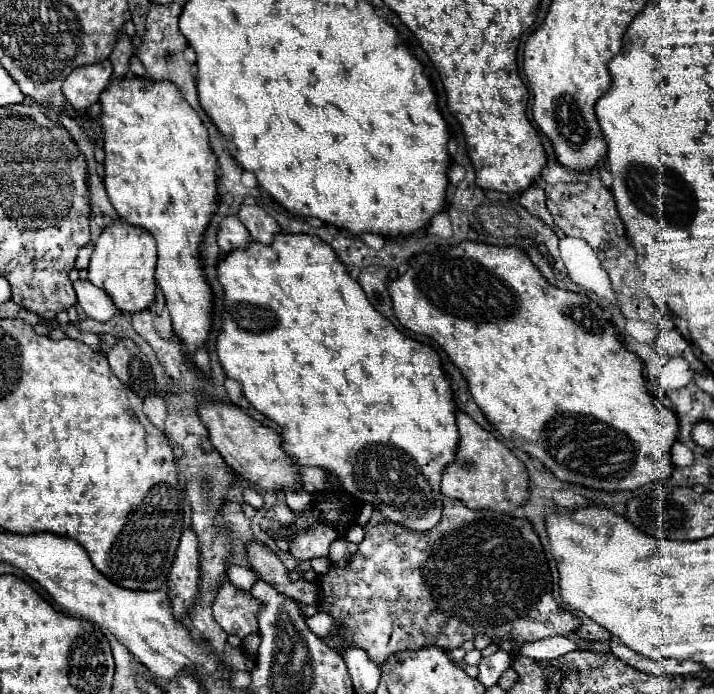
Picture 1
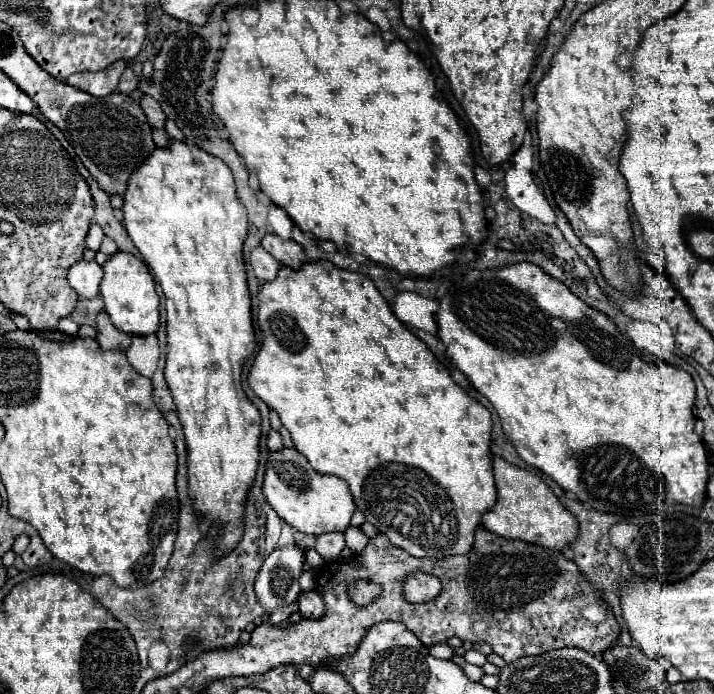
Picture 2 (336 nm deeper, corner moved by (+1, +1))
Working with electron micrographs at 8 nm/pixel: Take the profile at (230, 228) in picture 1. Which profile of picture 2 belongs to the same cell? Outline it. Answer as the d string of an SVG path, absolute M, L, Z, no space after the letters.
M257 246L257 248L253 248L251 250L251 254L249 254L249 262L251 262L251 268L253 268L253 272L255 272L255 276L259 278L259 280L273 280L275 278L275 274L277 274L277 270L279 270L279 262L267 252L267 250L263 250L261 246Z

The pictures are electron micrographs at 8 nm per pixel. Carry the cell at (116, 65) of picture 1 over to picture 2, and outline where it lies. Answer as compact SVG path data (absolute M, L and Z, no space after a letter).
M143 94L141 96L141 108L143 108L143 112L147 114L147 120L149 120L149 124L153 126L153 128L163 128L163 122L165 122L165 114L161 112L161 106L155 102L155 98L151 98L149 94Z

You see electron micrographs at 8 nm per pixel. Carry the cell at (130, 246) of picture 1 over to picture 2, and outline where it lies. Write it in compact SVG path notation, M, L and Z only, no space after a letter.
M117 252L109 256L103 264L103 280L101 280L101 296L105 302L105 312L111 322L133 336L155 334L159 328L159 294L155 290L155 280L149 274L147 266L129 252Z

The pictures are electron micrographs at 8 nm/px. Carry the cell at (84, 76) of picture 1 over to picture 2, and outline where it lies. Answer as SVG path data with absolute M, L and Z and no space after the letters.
M119 60L111 64L105 70L99 72L77 72L67 78L67 84L91 94L91 96L107 96L113 90L117 90L119 78L125 70L125 60Z

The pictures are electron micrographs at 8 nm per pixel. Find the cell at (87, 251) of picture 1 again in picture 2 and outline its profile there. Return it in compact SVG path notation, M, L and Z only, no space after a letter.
M91 224L91 228L89 228L89 234L87 234L87 248L89 250L99 250L99 244L101 244L101 240L103 240L103 230L101 228L97 228L97 224Z

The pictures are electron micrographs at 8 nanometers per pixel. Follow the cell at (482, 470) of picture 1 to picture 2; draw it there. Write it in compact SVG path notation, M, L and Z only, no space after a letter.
M493 456L493 474L497 500L495 506L481 516L481 524L487 530L503 538L519 538L555 550L565 548L571 542L571 538L575 538L575 516L563 508L563 504L557 500L551 488L537 474L517 468L499 456Z

